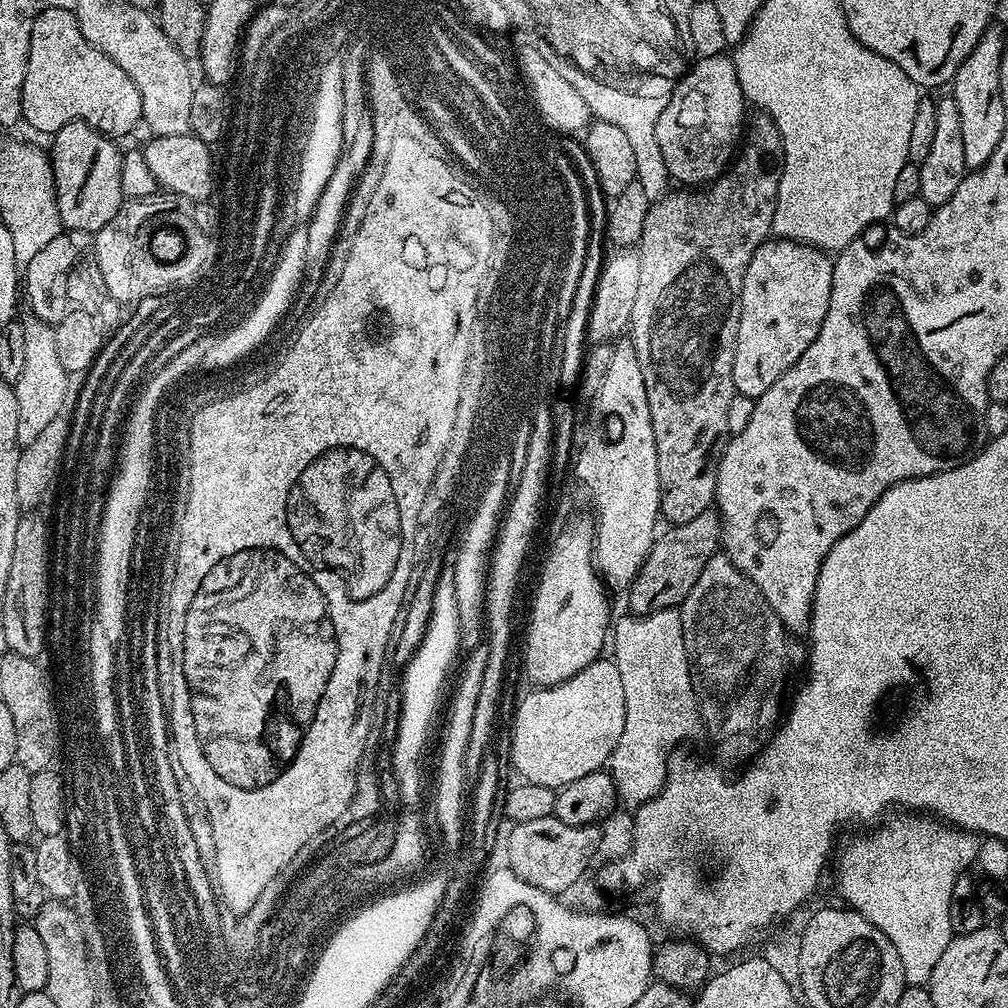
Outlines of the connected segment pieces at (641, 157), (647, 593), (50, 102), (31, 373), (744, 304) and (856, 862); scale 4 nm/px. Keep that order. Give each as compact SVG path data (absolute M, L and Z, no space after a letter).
M589 79L586 86L580 88L582 99L596 120L610 122L610 126L618 126L618 130L622 130L622 134L626 134L630 147L634 150L636 182L642 184L648 199L655 202L665 195L670 188L666 158L662 158L662 150L658 148L658 138L656 137L658 114L662 114L664 100L640 97L631 91L629 93L623 92L619 86L613 86L611 90L598 90L598 92L589 90L589 88L597 88L600 83L599 79Z
M712 510L698 514L698 518L690 518L690 522L677 524L667 530L669 532L661 531L657 535L656 541L652 543L652 549L646 558L646 562L642 562L638 574L626 589L626 595L628 595L627 611L629 613L637 616L650 615L654 611L675 609L683 604L686 594L690 594L690 590L694 590L694 582L698 582L698 574L702 574L702 566L706 566L706 562L710 562L710 558L717 555L722 544L720 517Z
M44 8L37 11L36 21L34 22L34 30L30 33L30 58L28 59L28 69L26 70L26 82L22 82L22 120L26 125L29 124L36 132L48 132L47 134L55 134L62 126L66 126L66 122L74 122L81 120L86 122L98 132L103 132L109 138L127 137L133 130L134 124L142 119L142 94L138 94L138 86L134 86L134 82L130 82L130 74L126 74L126 70L122 70L122 66L118 66L118 62L114 62L106 54L102 54L102 50L93 48L91 44L86 42L86 38L82 34L82 30L76 21L76 13L73 10L58 10L57 8Z
M40 320L23 321L25 334L26 358L22 358L22 374L14 385L18 402L18 442L20 445L34 442L38 433L55 416L65 411L64 399L68 396L70 373L62 366L54 347L54 328L51 323L43 324Z
M769 238L746 266L740 295L740 321L734 350L734 386L741 396L766 394L818 338L830 306L833 257L821 248Z
M928 814L901 816L904 816L901 820L881 823L877 832L861 840L850 841L841 852L839 849L835 861L836 884L844 899L841 901L890 938L894 950L898 950L898 958L902 958L905 985L927 986L930 974L934 974L934 966L938 966L938 958L942 958L954 935L950 926L950 894L954 894L954 882L969 871L968 867L975 865L982 840L975 832L965 832Z

